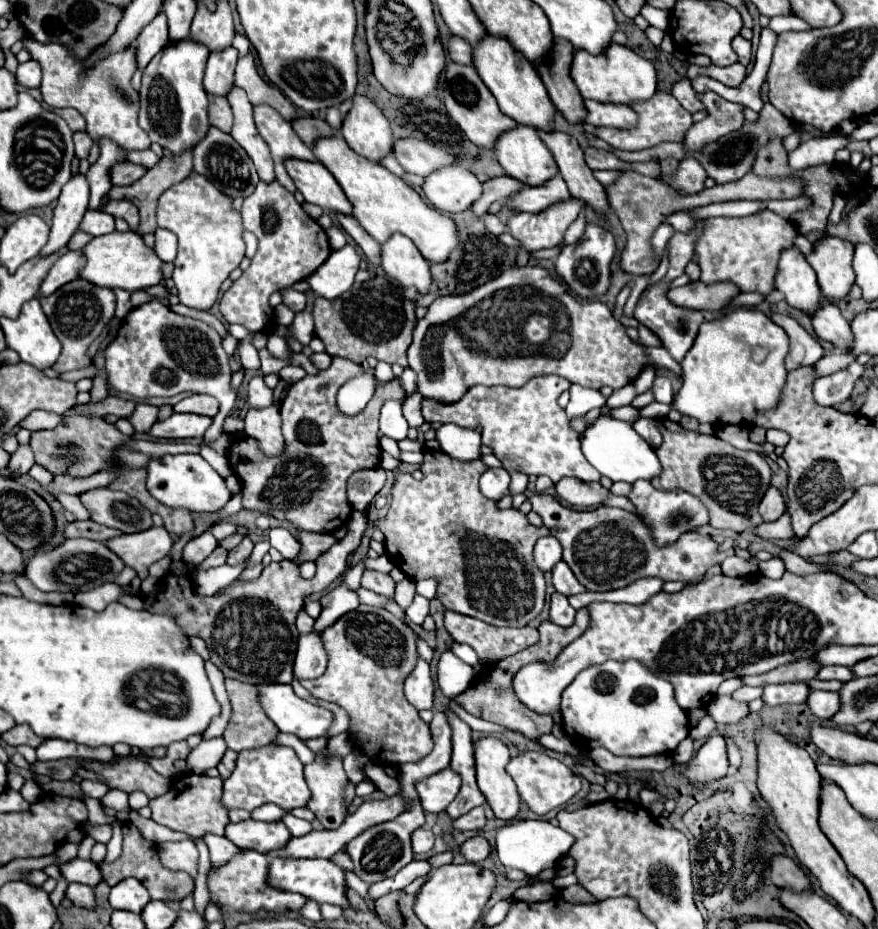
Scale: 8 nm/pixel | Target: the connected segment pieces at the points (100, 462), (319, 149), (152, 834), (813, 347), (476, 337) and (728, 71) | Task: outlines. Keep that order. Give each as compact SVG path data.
M67 416L53 430L37 430L31 434L31 448L35 452L35 462L45 466L55 476L91 476L99 470L107 470L113 464L111 450L129 438L123 436L113 424L107 424L97 416Z
M341 136L319 138L313 152L341 184L345 196L353 204L353 216L379 244L385 244L385 240L389 240L393 232L401 232L403 236L413 240L413 244L417 246L417 250L421 250L421 256L429 264L441 264L443 260L449 260L449 254L459 240L457 224L443 212L425 204L423 198L399 176L391 174L381 164L373 164L371 160L357 156Z
M131 810L129 812L129 820L141 830L141 834L151 840L153 844L163 844L163 842L181 842L181 840L187 840L187 836L183 832L173 832L171 828L165 828L161 824L157 824L155 820L147 820L143 816L139 816L137 810Z
M773 314L771 320L787 332L789 342L791 342L791 348L785 360L787 370L795 370L801 366L813 366L825 354L819 340L813 338L805 328L801 328L793 318L785 314Z
M541 266L511 268L469 294L437 298L425 318L417 322L407 356L409 368L417 372L417 390L439 402L455 402L477 384L521 388L531 378L545 374L563 376L571 384L585 388L611 386L615 390L633 382L645 366L653 366L643 348L625 334L623 324L613 318L603 302L571 296Z
M735 62L727 68L721 68L717 64L711 64L711 66L697 66L697 64L691 64L687 68L687 78L697 78L697 76L709 76L709 78L715 78L719 82L723 82L725 86L739 86L741 80L745 78L745 66Z

